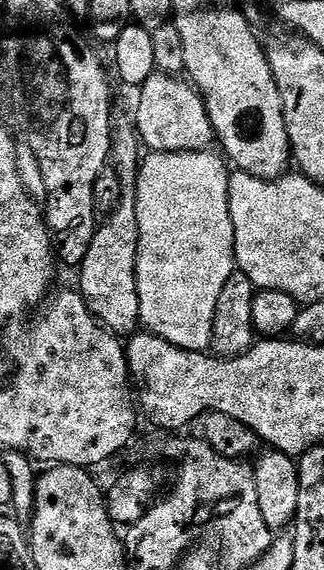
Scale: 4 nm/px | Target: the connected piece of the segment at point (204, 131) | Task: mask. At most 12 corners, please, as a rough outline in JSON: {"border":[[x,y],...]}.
{"border":[[155,73],[132,118],[147,152],[209,151],[193,83]]}

